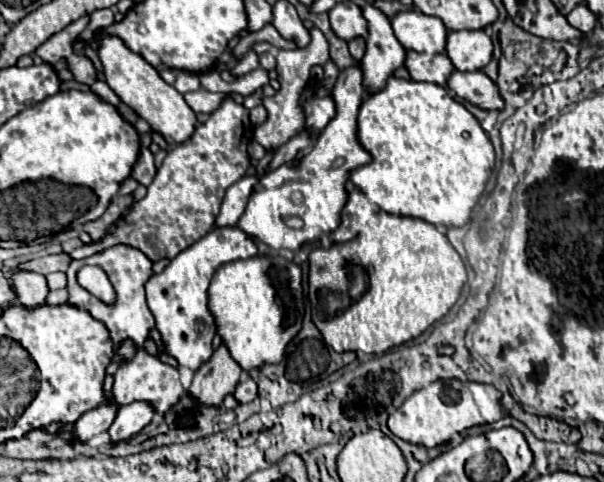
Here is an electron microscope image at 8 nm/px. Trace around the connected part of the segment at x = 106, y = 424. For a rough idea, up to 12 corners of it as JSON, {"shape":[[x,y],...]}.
{"shape":[[112,376],[104,378],[106,404],[78,418],[74,434],[88,442],[112,426],[120,408],[112,394]]}

